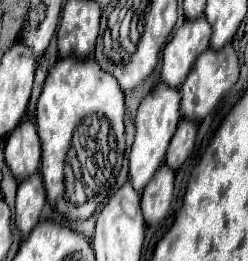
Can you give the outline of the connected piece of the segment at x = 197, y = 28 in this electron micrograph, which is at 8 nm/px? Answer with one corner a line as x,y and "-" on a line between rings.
197,18
193,22
187,20
181,28
177,28
163,50
161,80
167,86
179,88
185,82
197,56
209,48
209,36
211,26
205,18

